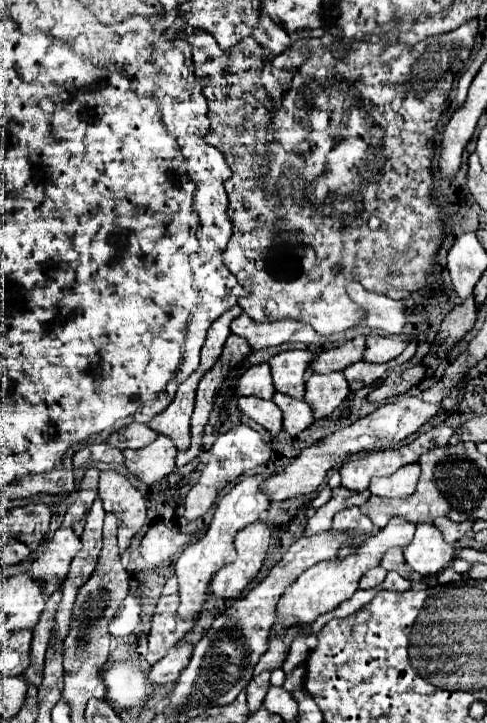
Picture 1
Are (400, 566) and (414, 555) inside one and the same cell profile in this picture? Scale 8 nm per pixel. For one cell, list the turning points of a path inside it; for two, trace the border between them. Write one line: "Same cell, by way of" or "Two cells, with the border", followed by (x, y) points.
Two cells, with the border (403, 548), (405, 561), (415, 571), (417, 571), (417, 573), (420, 574)

